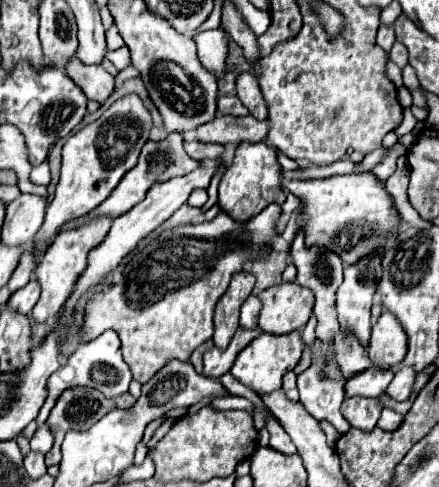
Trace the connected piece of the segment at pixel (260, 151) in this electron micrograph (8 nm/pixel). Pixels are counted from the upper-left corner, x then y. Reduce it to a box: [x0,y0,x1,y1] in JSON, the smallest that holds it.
[217,143,285,221]

